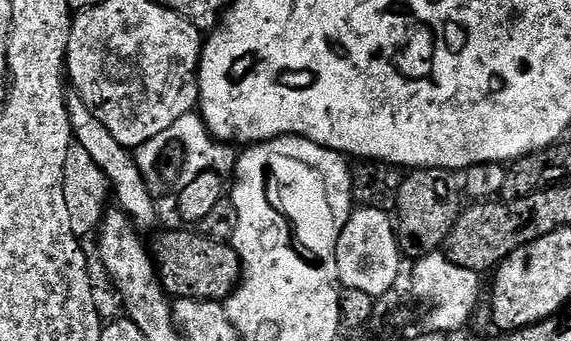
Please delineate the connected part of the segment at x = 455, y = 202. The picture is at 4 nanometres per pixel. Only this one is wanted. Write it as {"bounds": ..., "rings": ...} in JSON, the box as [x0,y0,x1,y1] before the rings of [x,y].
{"bounds":[395,167,463,253],"rings":[[[442,167],[413,169],[402,178],[395,208],[395,230],[398,244],[406,252],[437,253],[444,248],[447,237],[459,221],[463,210],[463,187],[458,176]]]}

